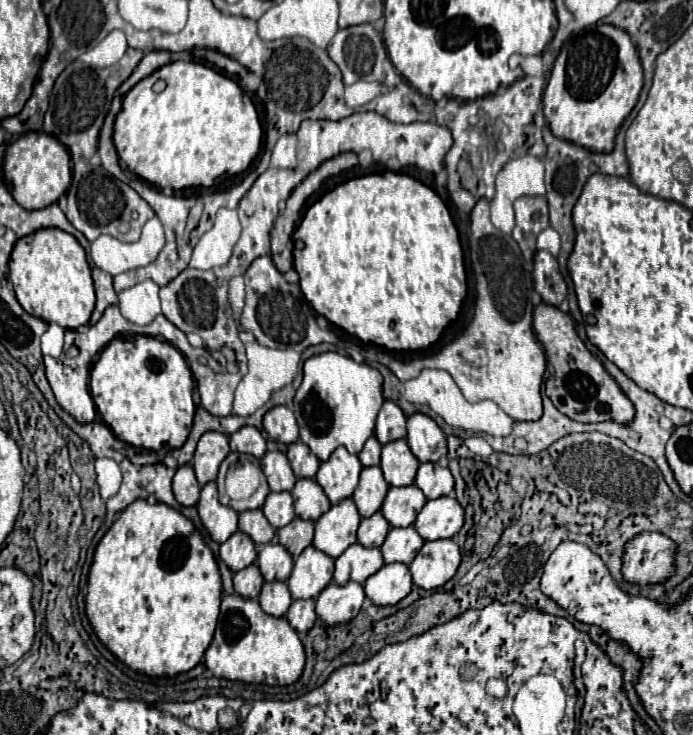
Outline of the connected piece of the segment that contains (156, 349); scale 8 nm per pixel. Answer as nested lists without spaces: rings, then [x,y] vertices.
[[[119,335],[115,337],[99,355],[99,361],[91,369],[89,377],[91,397],[95,401],[97,413],[101,421],[115,433],[117,439],[133,445],[143,447],[149,451],[159,451],[163,447],[179,449],[189,437],[195,405],[193,405],[193,375],[185,357],[167,341],[147,335]]]

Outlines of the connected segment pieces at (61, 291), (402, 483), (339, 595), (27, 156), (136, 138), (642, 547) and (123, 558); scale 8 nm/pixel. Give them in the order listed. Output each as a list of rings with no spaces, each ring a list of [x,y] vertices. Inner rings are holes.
[[[39,229],[33,235],[19,239],[9,259],[9,281],[13,283],[15,295],[27,313],[43,319],[45,323],[57,323],[63,329],[79,329],[81,325],[87,325],[95,309],[95,289],[85,251],[73,235],[61,229]]]
[[[405,439],[393,441],[391,445],[383,447],[381,471],[385,475],[385,481],[391,487],[409,487],[409,485],[413,485],[417,469],[419,469],[419,461],[411,453]]]
[[[349,581],[343,587],[329,583],[315,599],[315,613],[327,627],[335,627],[353,621],[359,615],[363,601],[365,591],[361,583]]]
[[[25,133],[21,135],[15,143],[7,147],[5,153],[5,165],[3,165],[3,175],[7,179],[9,191],[13,199],[23,207],[23,209],[45,209],[67,191],[71,185],[71,157],[67,153],[67,147],[55,137],[47,133]]]
[[[175,61],[157,69],[151,77],[139,81],[123,99],[121,111],[115,119],[113,141],[119,159],[159,189],[185,189],[185,187],[211,187],[217,177],[229,173],[239,175],[245,171],[261,147],[261,123],[253,101],[229,77],[219,75],[211,67],[199,63]],[[163,79],[167,83],[163,93],[153,93],[153,83]]]
[[[641,533],[625,545],[623,577],[629,583],[663,583],[673,575],[675,543],[661,533]]]
[[[139,499],[131,503],[99,541],[89,571],[87,617],[101,643],[129,669],[149,677],[175,677],[201,663],[213,641],[223,589],[217,561],[195,525],[179,511]]]

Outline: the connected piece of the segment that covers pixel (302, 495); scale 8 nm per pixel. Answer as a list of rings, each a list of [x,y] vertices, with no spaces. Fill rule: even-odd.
[[[297,481],[291,495],[295,501],[295,513],[301,519],[317,521],[323,513],[327,513],[327,509],[331,509],[327,495],[319,489],[317,481]]]

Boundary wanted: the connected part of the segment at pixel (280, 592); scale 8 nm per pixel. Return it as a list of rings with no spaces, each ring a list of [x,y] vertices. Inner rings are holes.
[[[273,581],[273,583],[263,585],[261,595],[259,595],[259,605],[267,615],[285,617],[291,603],[293,603],[293,599],[291,599],[291,593],[285,583]]]

